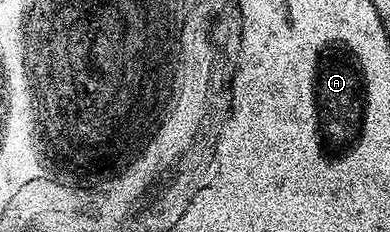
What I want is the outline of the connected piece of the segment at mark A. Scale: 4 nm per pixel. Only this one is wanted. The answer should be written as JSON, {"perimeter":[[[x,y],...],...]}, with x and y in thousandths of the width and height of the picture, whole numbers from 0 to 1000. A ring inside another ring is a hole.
{"perimeter":[[[849,172],[805,250],[805,341],[795,353],[795,427],[805,491],[805,578],[815,578],[815,651],[841,707],[887,681],[928,612],[936,491],[946,470],[946,384],[928,250],[908,233],[882,172]]]}

